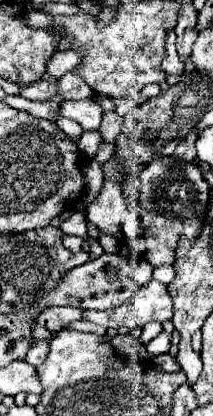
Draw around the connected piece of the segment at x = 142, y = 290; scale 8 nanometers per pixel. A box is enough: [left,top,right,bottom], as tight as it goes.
[84,280,172,328]

